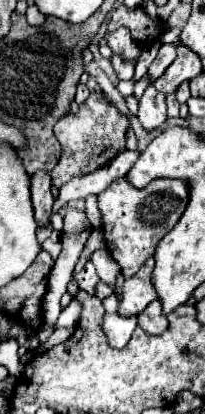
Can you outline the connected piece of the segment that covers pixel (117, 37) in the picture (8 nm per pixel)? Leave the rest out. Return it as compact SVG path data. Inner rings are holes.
M120 28L120 30L114 30L114 32L106 32L104 38L106 38L108 46L110 46L116 54L120 54L122 58L136 60L136 58L140 56L140 52L142 52L140 44L132 40L128 28Z

